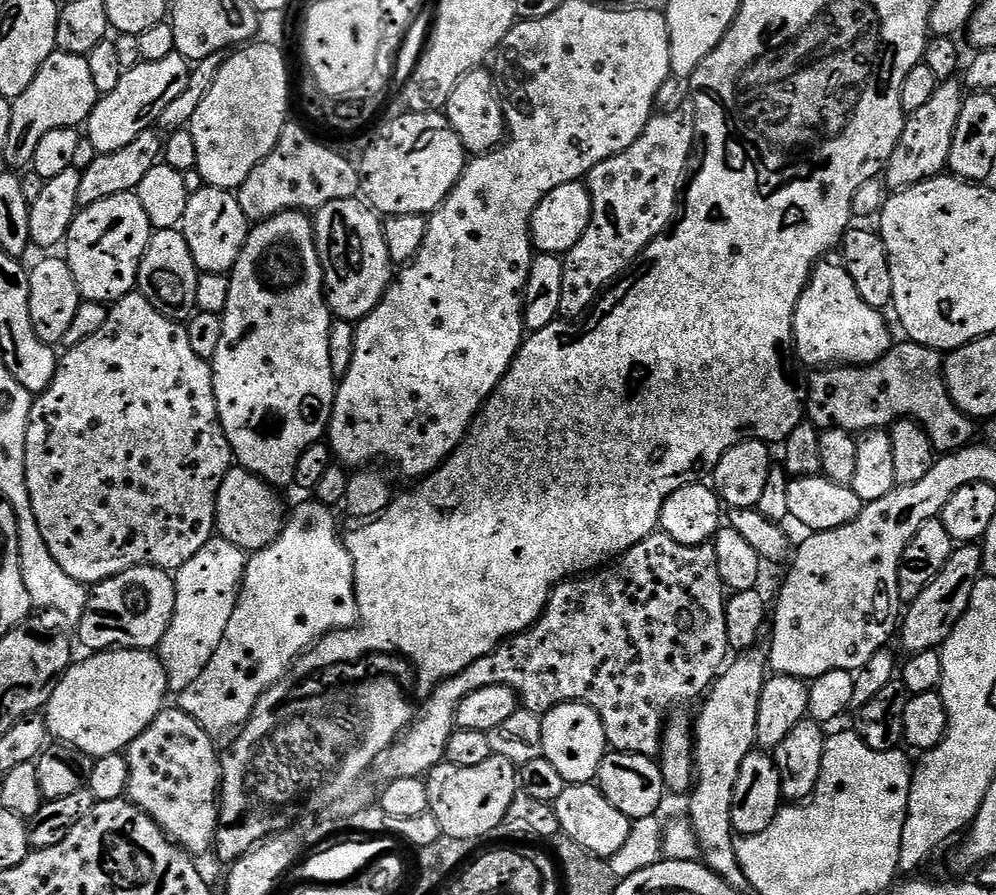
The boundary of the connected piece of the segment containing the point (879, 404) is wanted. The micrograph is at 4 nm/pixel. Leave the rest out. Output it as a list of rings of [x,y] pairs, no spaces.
[[[911,342],[897,343],[875,364],[859,366],[829,366],[811,373],[812,381],[806,384],[806,416],[817,428],[845,428],[847,432],[859,434],[868,428],[888,428],[898,420],[911,418],[930,434],[937,453],[957,452],[973,443],[977,425],[950,398],[944,381],[944,362],[935,348],[927,348]]]

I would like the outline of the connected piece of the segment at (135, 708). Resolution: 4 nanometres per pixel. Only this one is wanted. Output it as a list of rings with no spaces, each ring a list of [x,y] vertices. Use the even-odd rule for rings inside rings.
[[[142,648],[98,652],[87,658],[89,660],[81,664],[80,661],[73,663],[58,682],[46,709],[48,731],[57,741],[71,744],[93,758],[123,753],[165,707],[164,699],[170,696],[168,671],[162,666],[159,655]]]

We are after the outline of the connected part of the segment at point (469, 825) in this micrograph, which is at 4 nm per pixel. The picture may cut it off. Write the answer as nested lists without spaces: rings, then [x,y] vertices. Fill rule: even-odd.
[[[501,756],[486,758],[479,766],[454,766],[441,762],[437,768],[432,769],[426,777],[428,785],[428,812],[436,820],[436,827],[443,835],[450,838],[470,838],[483,841],[483,836],[488,836],[501,823],[507,821],[508,811],[514,802],[518,791],[518,768]]]

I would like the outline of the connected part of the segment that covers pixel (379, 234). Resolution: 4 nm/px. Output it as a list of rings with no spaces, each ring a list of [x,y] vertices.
[[[363,199],[335,200],[315,213],[314,227],[333,317],[358,322],[378,306],[394,279],[394,265],[386,250],[381,217]]]

